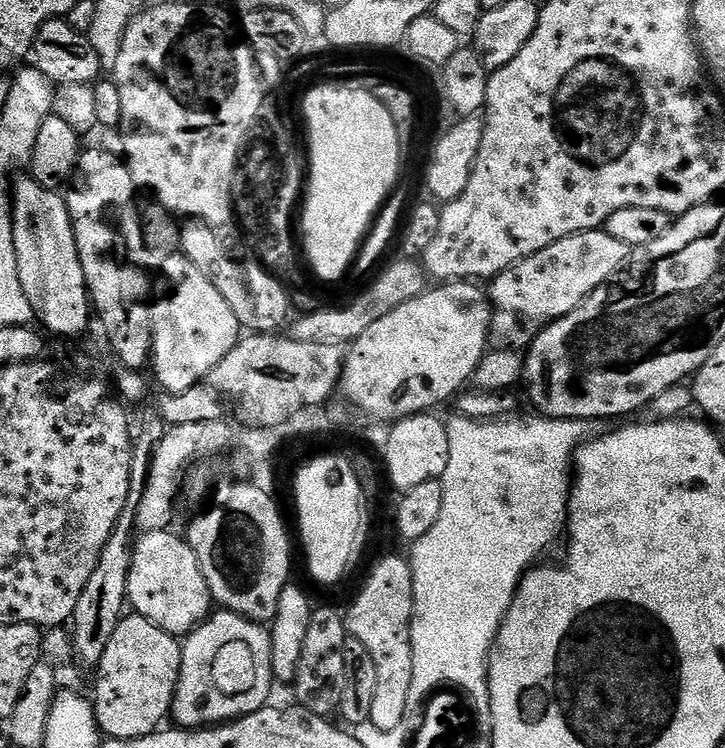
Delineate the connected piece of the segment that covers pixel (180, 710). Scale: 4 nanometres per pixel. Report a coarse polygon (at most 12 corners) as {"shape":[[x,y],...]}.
{"shape":[[216,610],[183,641],[185,730],[265,707],[271,631]]}

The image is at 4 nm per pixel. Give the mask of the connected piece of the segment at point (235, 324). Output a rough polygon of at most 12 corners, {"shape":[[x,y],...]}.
{"shape":[[179,254],[152,309],[163,391],[207,381],[242,329],[210,278]]}

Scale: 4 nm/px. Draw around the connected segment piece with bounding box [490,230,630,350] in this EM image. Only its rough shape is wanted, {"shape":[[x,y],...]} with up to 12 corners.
{"shape":[[593,230],[490,281],[491,339],[527,349],[627,265]]}

